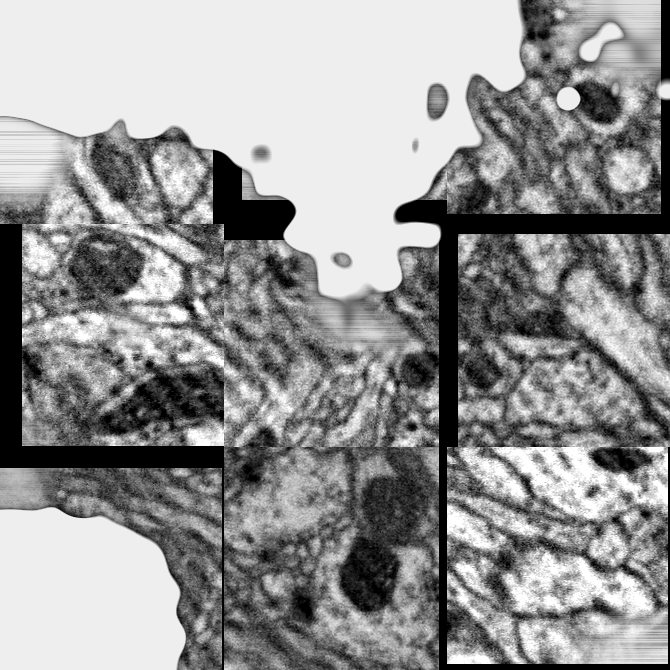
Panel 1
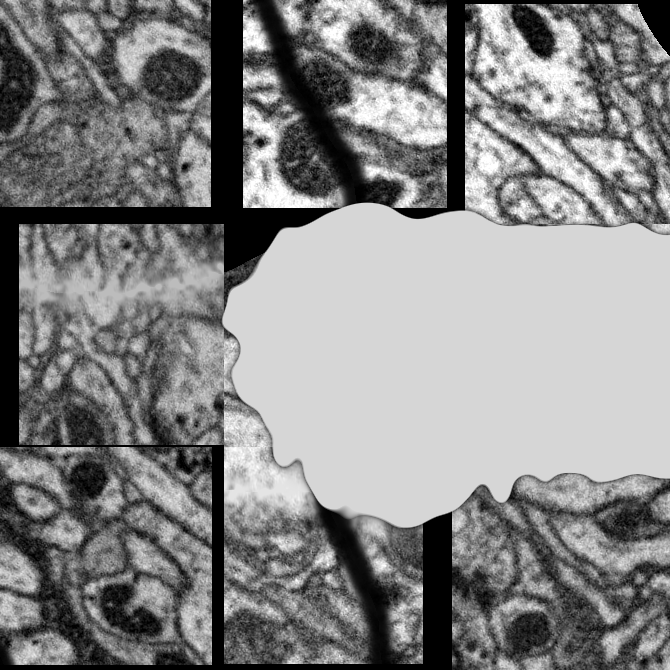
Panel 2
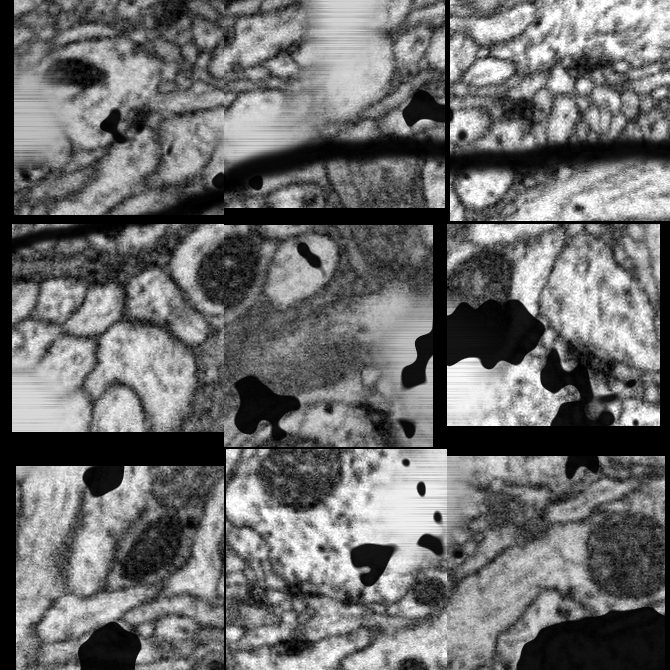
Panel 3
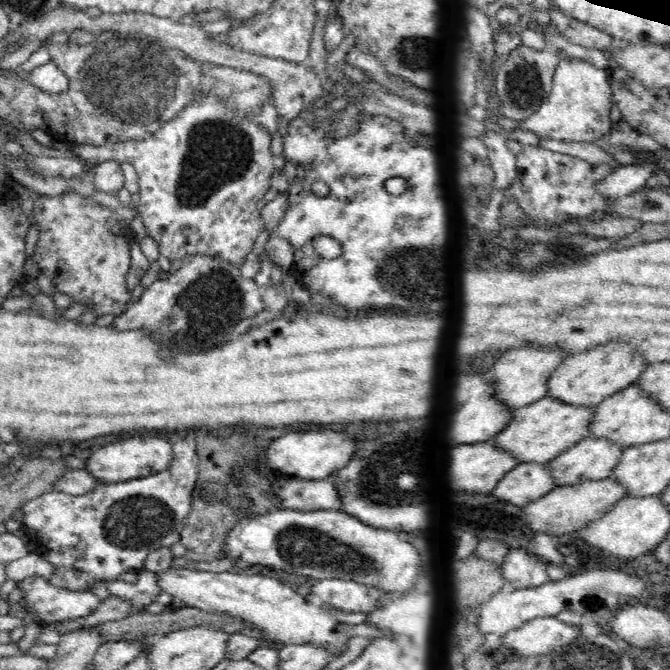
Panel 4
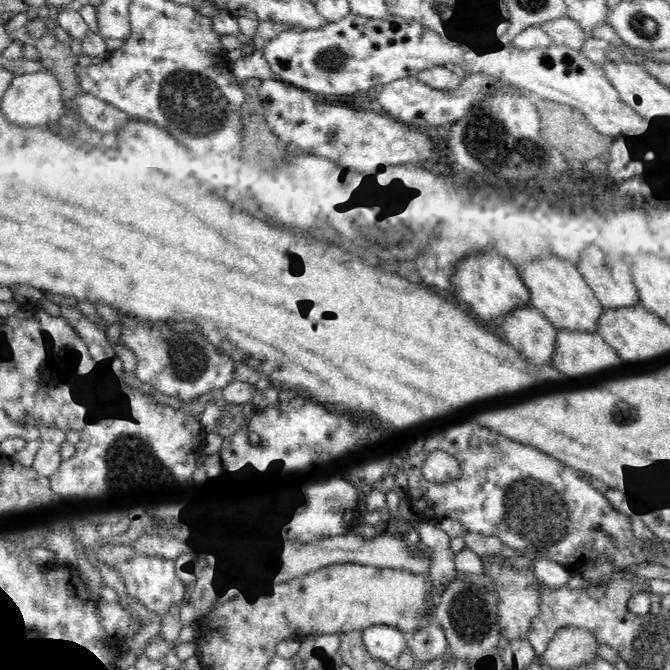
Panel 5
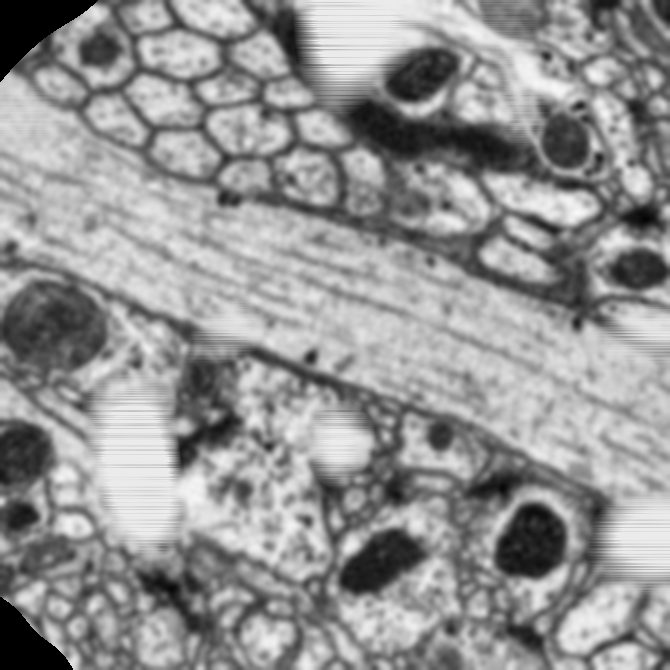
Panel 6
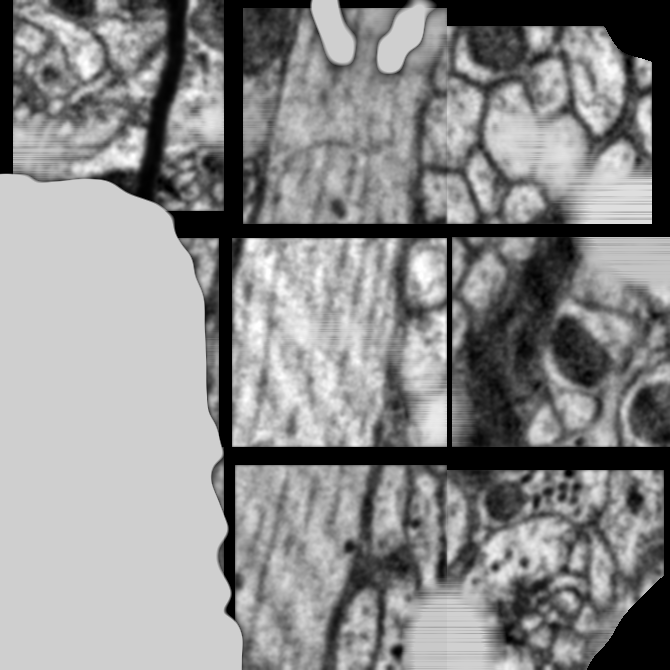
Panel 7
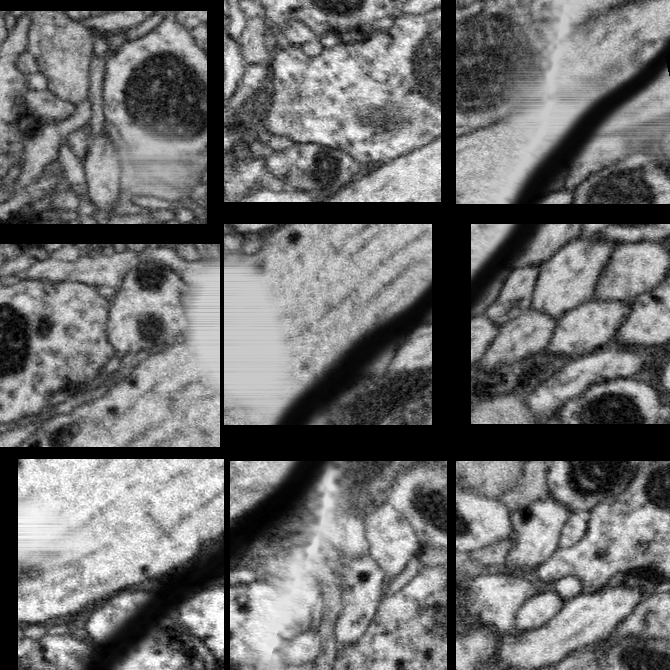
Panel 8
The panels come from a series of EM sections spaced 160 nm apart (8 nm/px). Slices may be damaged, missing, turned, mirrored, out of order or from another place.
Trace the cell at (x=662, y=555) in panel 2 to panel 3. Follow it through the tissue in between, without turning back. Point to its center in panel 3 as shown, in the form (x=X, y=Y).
(x=73, y=616)

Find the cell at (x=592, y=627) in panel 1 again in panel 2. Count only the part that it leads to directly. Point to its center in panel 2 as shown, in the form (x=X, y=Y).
(x=142, y=555)

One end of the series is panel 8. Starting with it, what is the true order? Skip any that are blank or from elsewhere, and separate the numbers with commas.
8, 7, 6, 5, 4, 3, 2, 1

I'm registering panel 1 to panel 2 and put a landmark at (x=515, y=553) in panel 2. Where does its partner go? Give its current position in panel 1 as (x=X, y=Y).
(x=553, y=368)

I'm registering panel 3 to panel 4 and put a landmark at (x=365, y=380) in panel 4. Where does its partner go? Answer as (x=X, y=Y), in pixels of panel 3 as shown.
(x=301, y=344)

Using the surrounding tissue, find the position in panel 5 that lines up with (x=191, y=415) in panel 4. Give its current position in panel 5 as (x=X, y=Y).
(x=191, y=222)

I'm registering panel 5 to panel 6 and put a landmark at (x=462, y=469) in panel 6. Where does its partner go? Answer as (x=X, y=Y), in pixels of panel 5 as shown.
(x=155, y=381)

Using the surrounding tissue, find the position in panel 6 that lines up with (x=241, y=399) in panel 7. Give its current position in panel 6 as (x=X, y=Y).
(x=422, y=397)

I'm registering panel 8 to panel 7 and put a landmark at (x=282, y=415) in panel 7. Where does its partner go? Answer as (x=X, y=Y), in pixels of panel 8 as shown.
(x=207, y=398)

